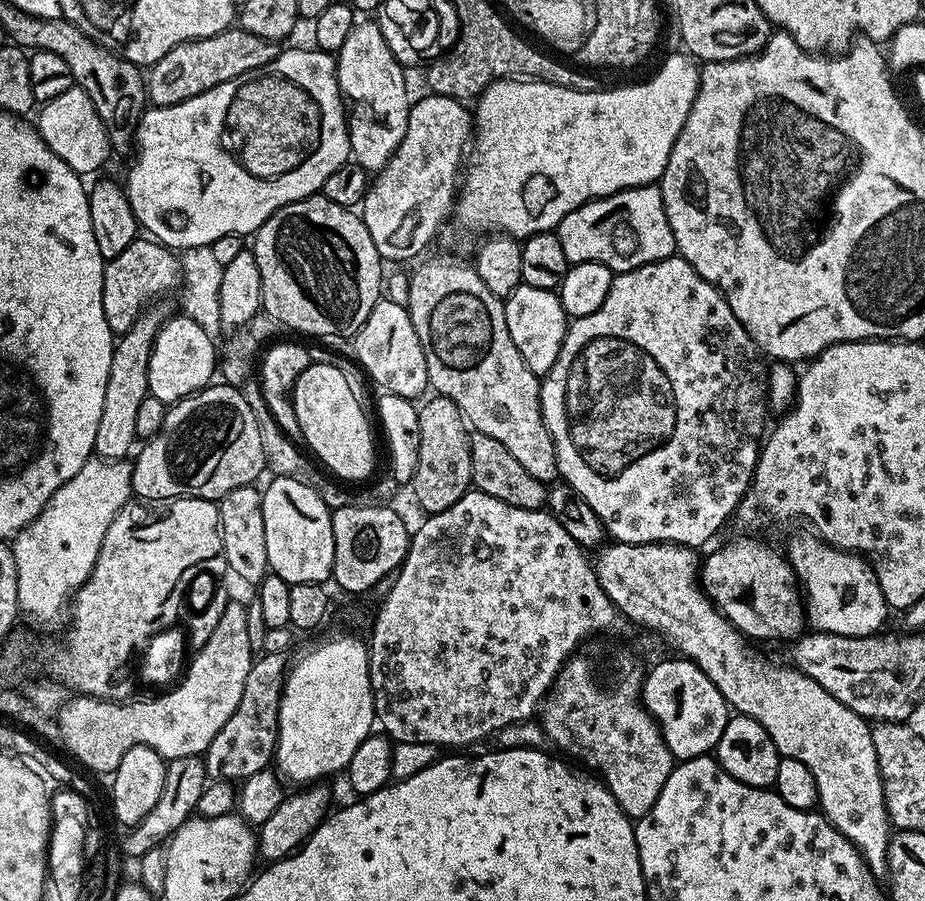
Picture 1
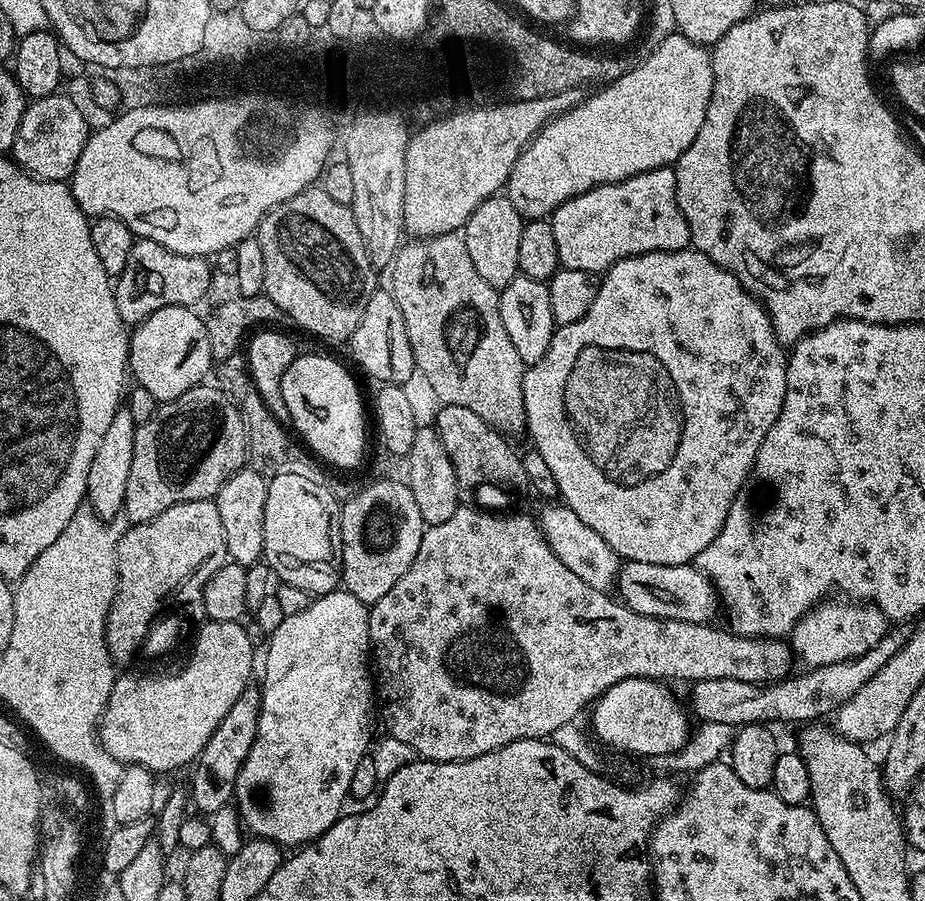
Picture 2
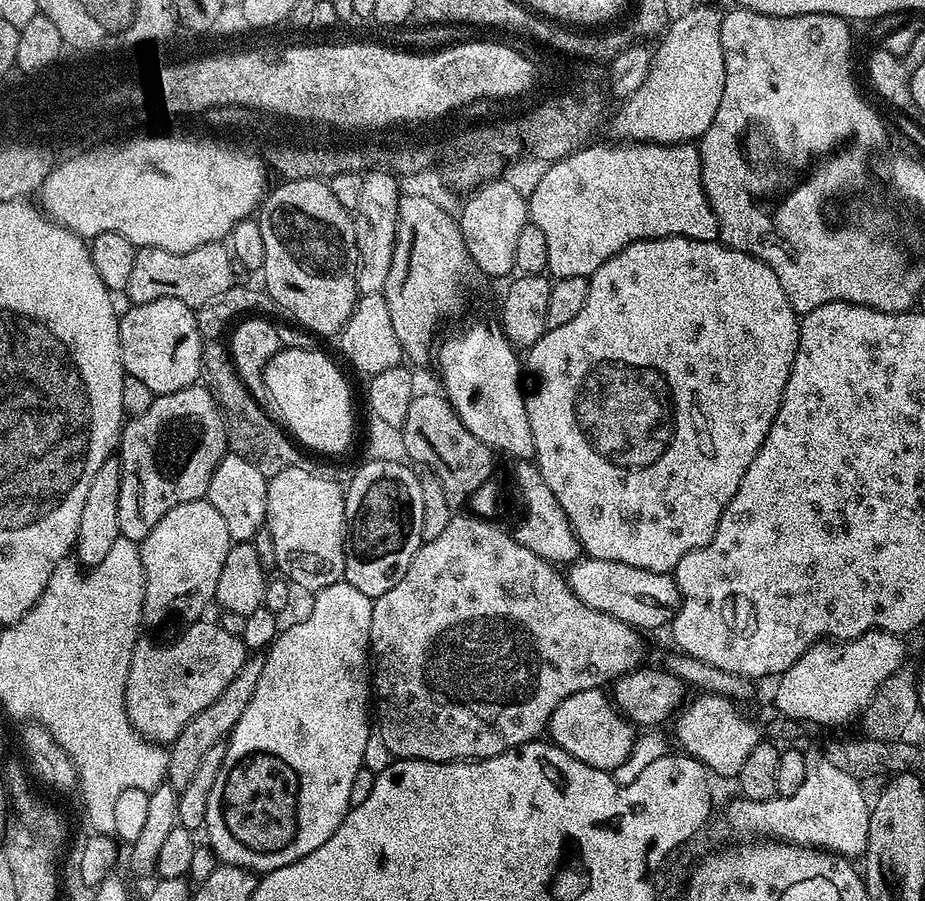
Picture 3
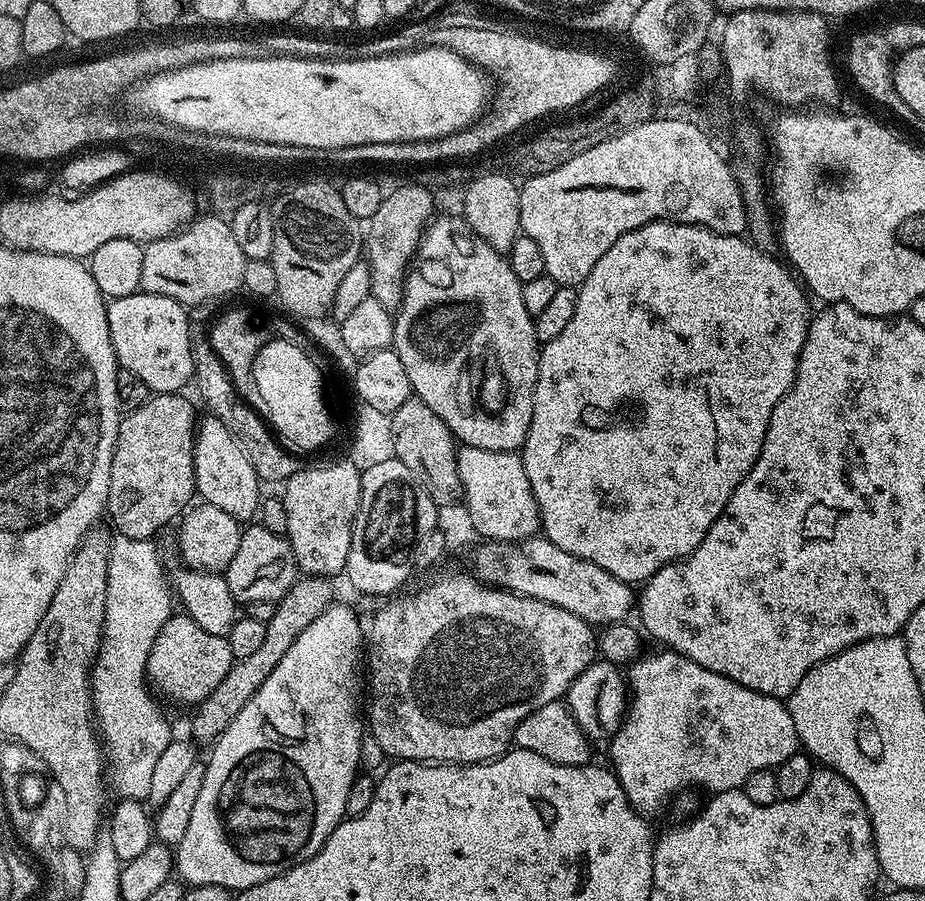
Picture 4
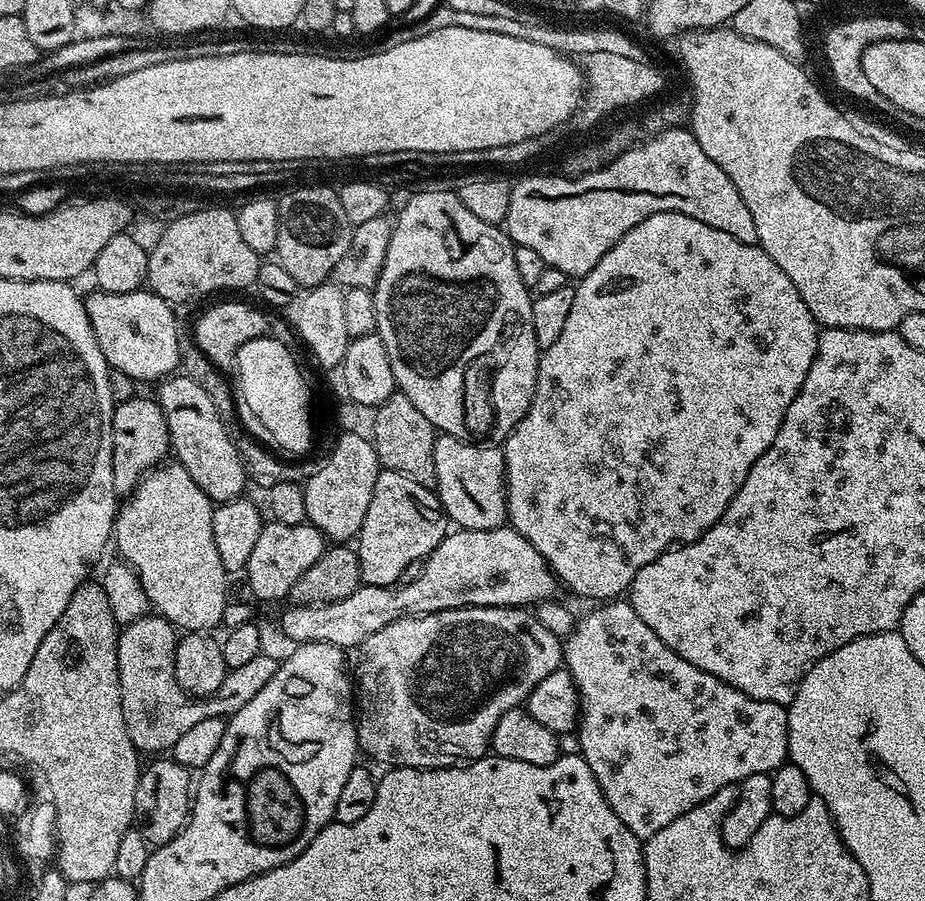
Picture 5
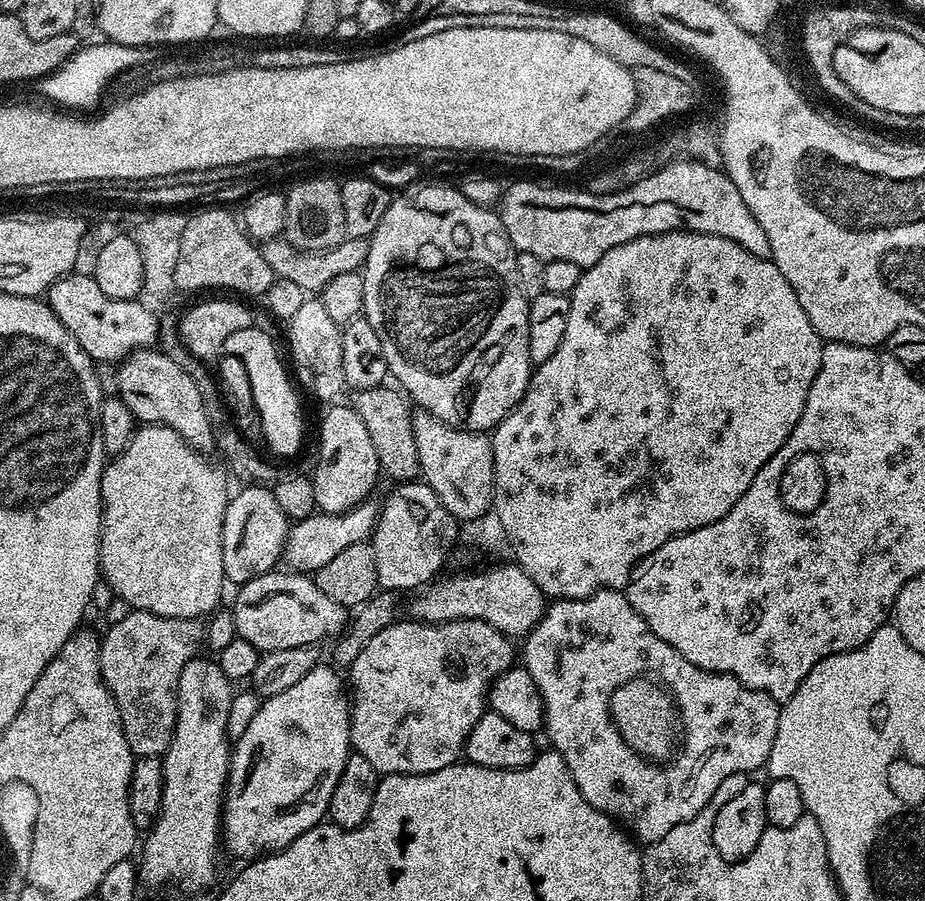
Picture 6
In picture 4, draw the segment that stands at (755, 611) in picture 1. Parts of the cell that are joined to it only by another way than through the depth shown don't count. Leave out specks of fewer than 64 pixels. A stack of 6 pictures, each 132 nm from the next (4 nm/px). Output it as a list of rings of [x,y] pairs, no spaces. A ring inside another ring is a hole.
[[[543,535],[516,540],[512,544],[484,542],[481,545],[472,556],[471,568],[481,584],[562,606],[593,626],[615,624],[623,621],[631,608],[633,611],[633,585],[614,578],[600,566],[594,566],[594,562],[586,562],[574,554],[566,554],[566,550],[558,550],[558,546],[544,539]]]

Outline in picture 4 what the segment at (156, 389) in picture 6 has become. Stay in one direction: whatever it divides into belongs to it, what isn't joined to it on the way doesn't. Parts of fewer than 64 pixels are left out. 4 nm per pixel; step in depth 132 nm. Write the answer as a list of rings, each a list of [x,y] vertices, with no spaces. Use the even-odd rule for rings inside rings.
[[[208,414],[205,417],[199,421],[194,446],[194,474],[199,499],[210,506],[218,506],[218,510],[226,510],[226,514],[235,520],[251,521],[260,511],[262,481],[254,466],[250,466],[246,454],[238,450],[238,442],[234,442],[230,430],[226,430],[216,416]]]

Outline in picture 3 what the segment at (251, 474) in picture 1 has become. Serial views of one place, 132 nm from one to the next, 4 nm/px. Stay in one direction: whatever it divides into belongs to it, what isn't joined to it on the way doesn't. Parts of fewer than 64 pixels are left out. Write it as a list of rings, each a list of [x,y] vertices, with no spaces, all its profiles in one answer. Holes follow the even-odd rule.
[[[203,386],[157,395],[146,414],[131,417],[121,427],[118,441],[118,459],[122,474],[122,486],[118,486],[120,534],[128,540],[145,540],[150,530],[154,530],[154,526],[158,526],[158,522],[162,522],[162,518],[170,514],[170,510],[174,510],[174,506],[182,506],[182,502],[205,499],[210,478],[214,478],[214,470],[218,470],[218,462],[222,462],[222,458],[230,452],[228,428],[229,421],[225,420],[212,392]]]

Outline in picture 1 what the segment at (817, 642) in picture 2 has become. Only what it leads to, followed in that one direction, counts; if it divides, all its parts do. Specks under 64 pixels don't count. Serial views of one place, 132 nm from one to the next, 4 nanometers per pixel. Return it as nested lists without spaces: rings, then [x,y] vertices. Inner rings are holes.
[[[819,535],[796,536],[788,544],[786,559],[796,573],[797,581],[802,585],[803,595],[806,597],[806,620],[815,631],[833,632],[843,636],[875,636],[881,631],[884,619],[890,615],[886,598],[882,594],[882,586],[878,586],[878,578],[874,574],[871,564],[865,557],[845,552],[842,548],[833,548],[820,539]]]

